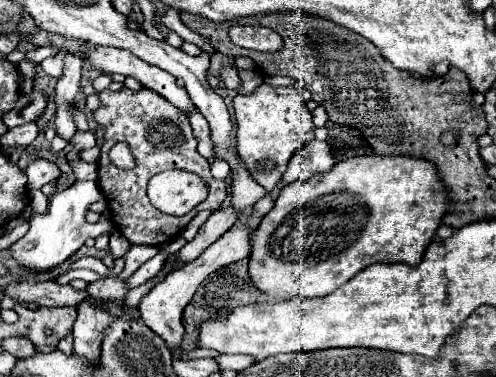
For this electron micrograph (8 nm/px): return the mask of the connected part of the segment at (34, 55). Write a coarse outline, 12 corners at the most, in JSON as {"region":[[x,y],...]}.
{"region":[[34,48],[26,52],[26,60],[40,64],[56,54],[54,48]]}

